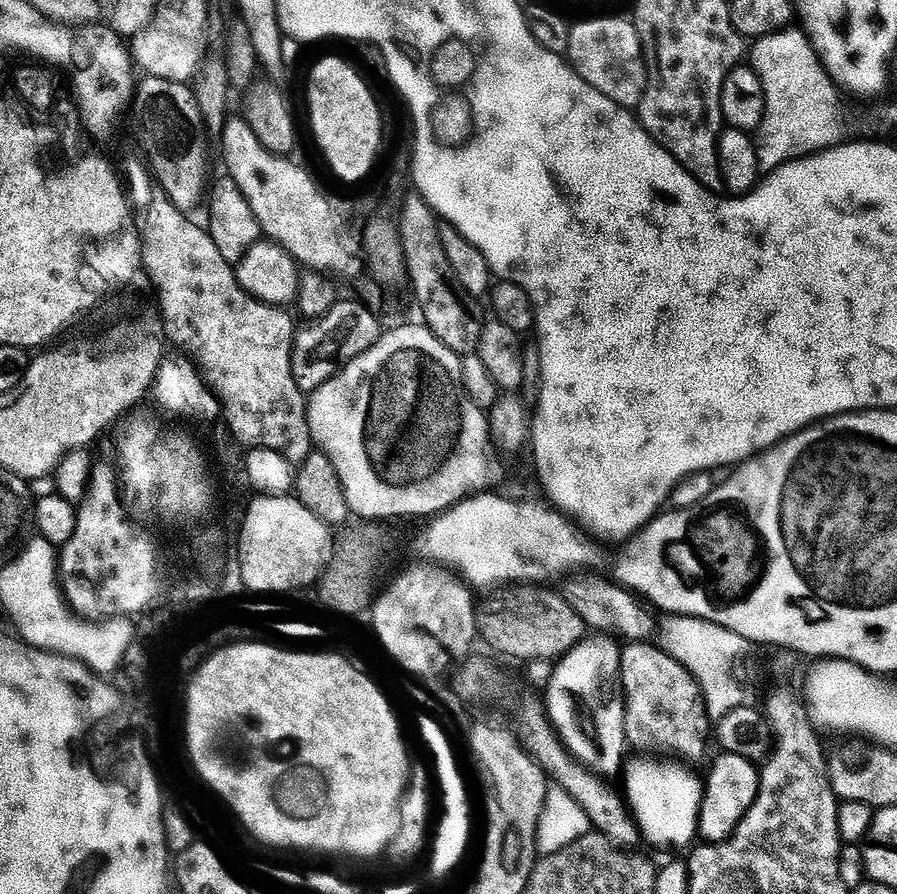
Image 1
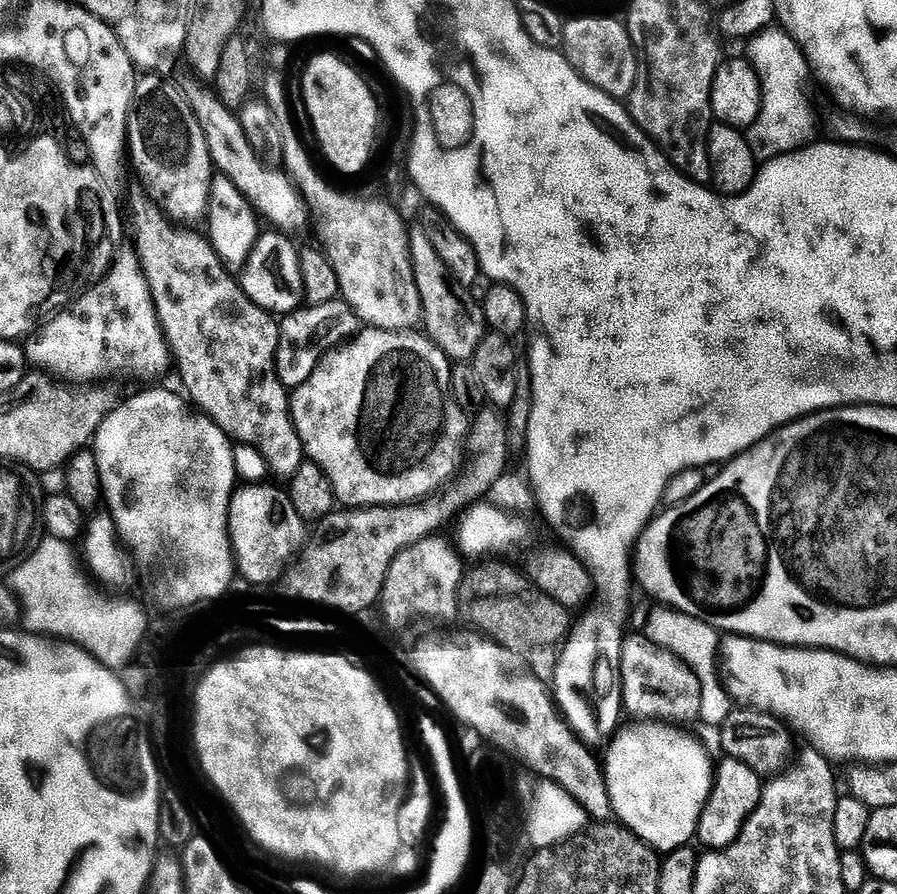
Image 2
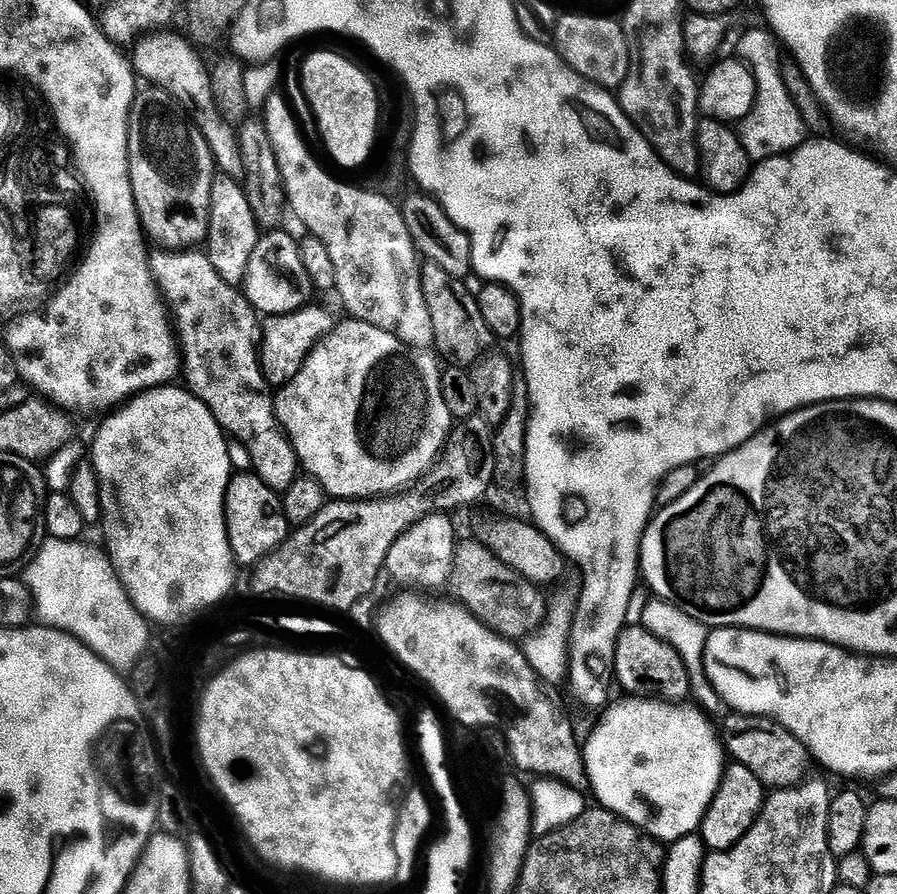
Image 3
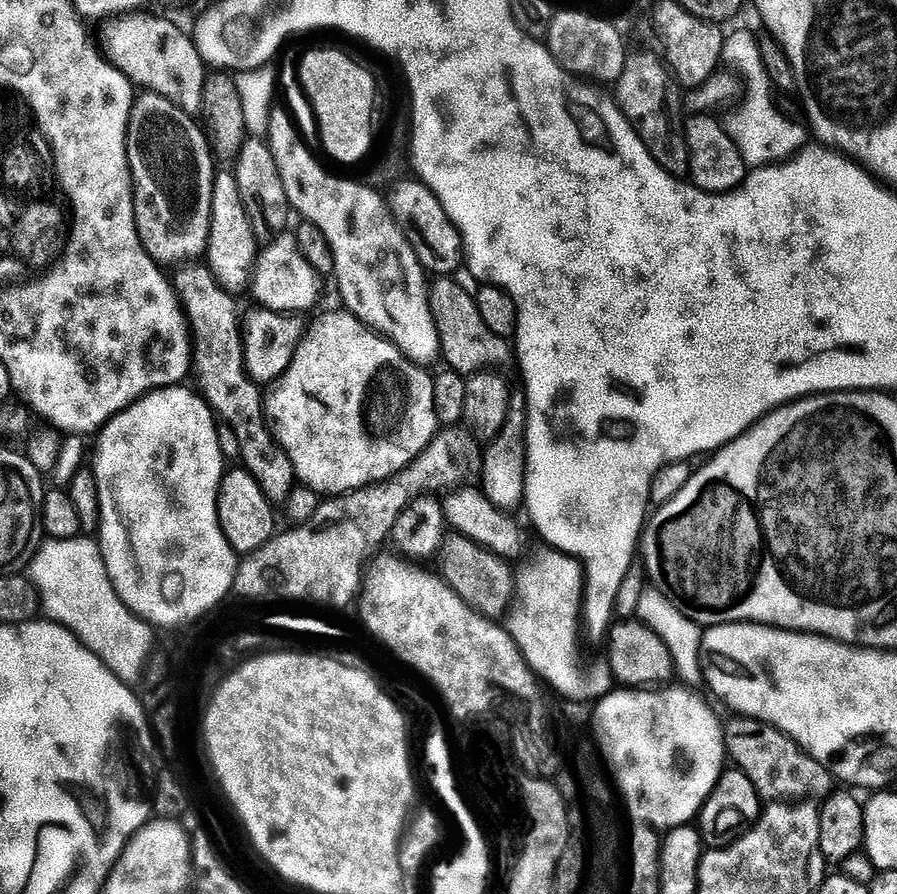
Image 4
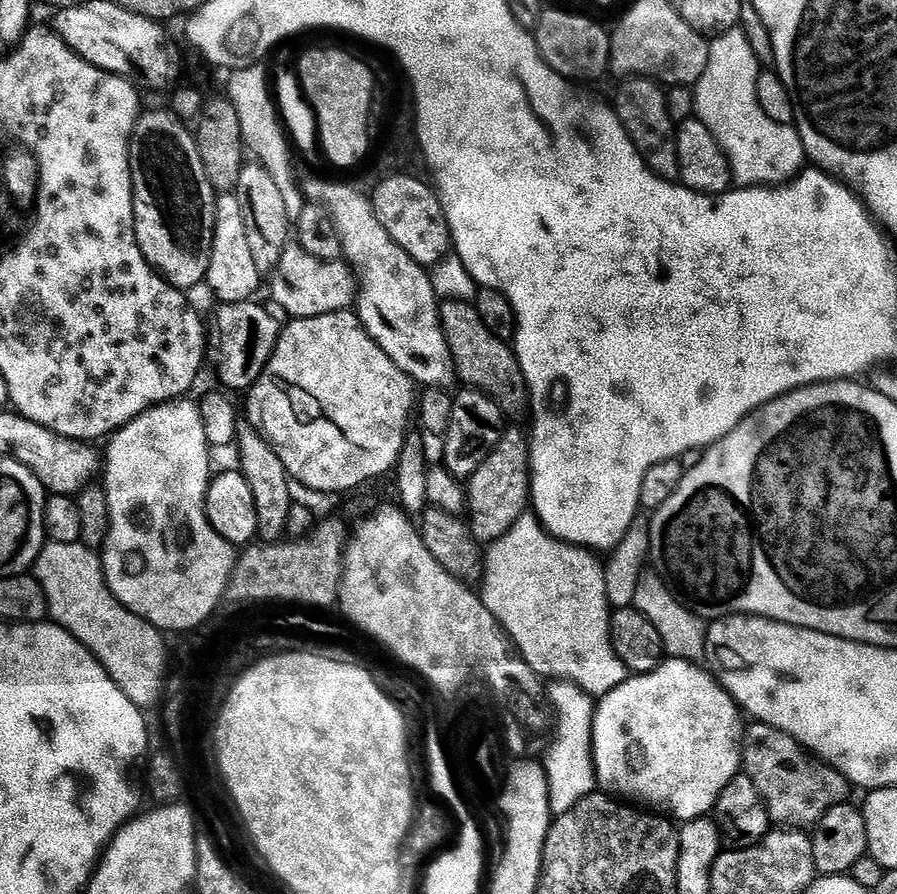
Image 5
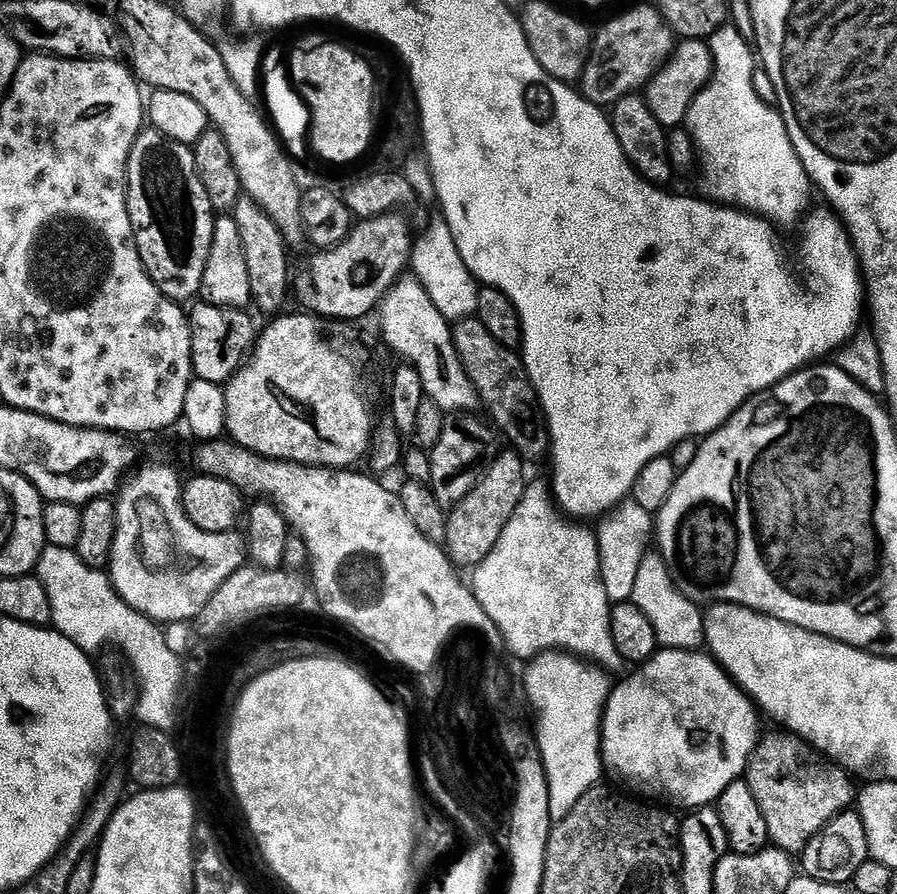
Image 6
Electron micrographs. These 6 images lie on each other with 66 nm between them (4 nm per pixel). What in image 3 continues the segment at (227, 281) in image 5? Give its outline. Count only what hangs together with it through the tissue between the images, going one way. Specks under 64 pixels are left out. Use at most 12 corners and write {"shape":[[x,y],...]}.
{"shape":[[237,177],[212,181],[206,255],[243,285],[262,232]]}

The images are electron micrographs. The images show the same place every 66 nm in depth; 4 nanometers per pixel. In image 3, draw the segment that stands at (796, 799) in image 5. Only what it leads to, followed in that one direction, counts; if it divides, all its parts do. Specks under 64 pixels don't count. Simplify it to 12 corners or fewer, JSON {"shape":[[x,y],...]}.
{"shape":[[732,714],[722,743],[765,789],[809,779],[808,748],[775,720]]}

